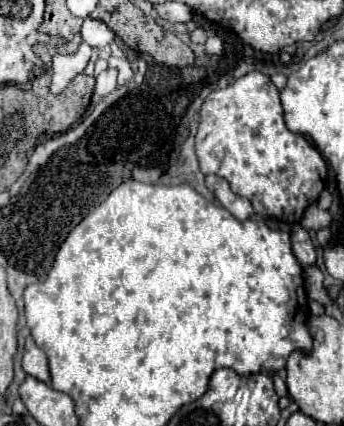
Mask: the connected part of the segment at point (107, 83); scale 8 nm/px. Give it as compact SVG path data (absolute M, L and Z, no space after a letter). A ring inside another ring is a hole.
M106 69L104 73L100 73L96 77L96 89L94 89L94 95L92 95L92 105L98 105L114 89L116 89L116 71Z

